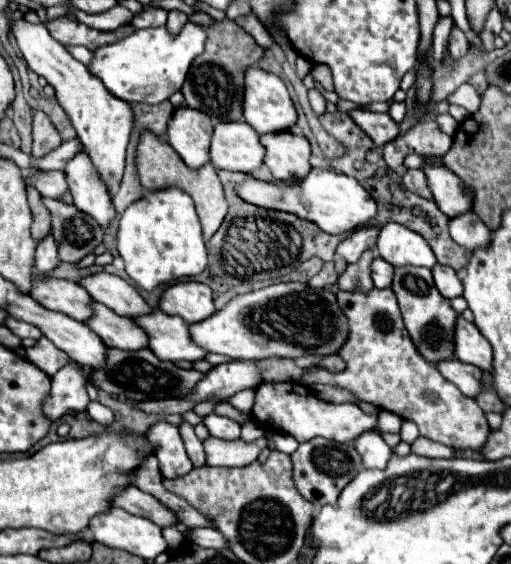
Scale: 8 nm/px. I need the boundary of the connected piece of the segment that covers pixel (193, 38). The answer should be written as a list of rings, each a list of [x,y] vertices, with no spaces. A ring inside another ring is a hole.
[[[188,21],[178,35],[172,35],[168,27],[138,29],[130,37],[104,45],[94,51],[94,59],[88,71],[104,81],[108,91],[130,103],[162,103],[176,91],[180,91],[192,61],[204,51],[206,29],[194,21]]]

